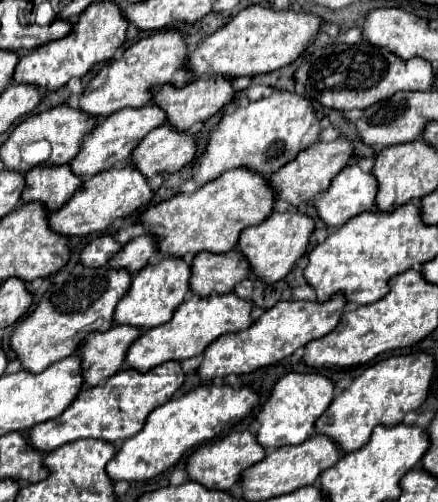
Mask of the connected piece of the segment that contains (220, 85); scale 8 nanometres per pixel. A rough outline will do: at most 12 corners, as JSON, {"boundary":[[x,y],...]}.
{"boundary":[[233,79],[155,87],[167,123],[187,131],[235,99]]}

